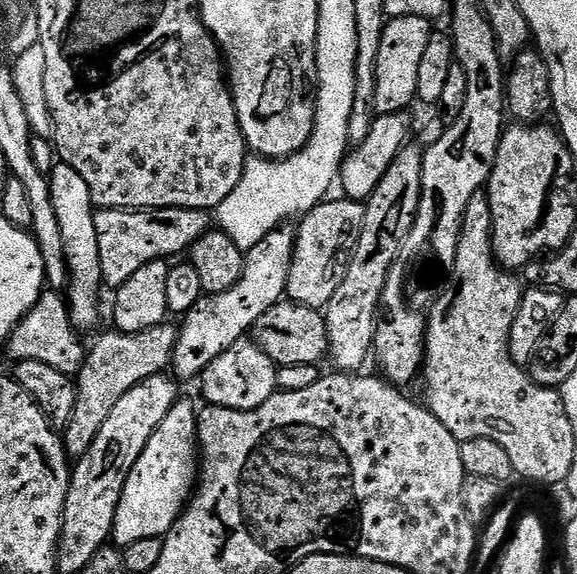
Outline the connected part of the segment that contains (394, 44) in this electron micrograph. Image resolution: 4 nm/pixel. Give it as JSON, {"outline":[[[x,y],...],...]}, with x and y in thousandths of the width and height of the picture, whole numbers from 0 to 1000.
{"outline":[[[683,30],[666,45],[662,75],[652,98],[652,193],[697,197],[712,176],[723,174],[724,117],[731,96],[738,96],[738,75],[745,75],[752,56],[750,38],[740,30]]]}

